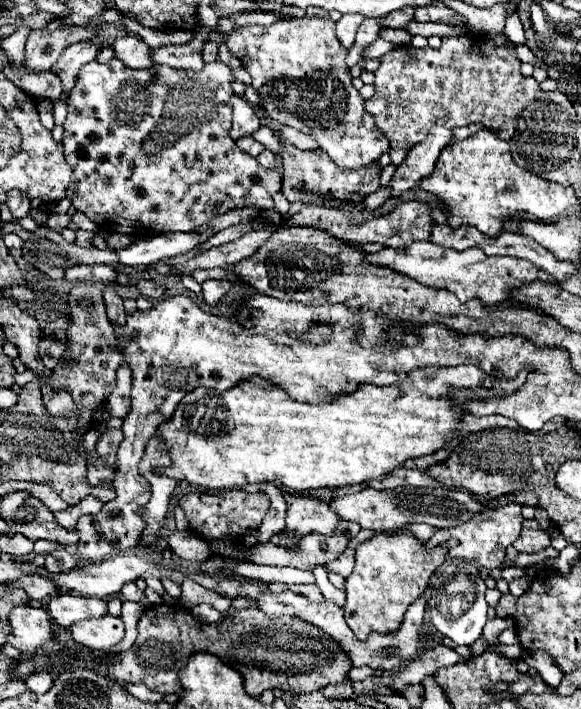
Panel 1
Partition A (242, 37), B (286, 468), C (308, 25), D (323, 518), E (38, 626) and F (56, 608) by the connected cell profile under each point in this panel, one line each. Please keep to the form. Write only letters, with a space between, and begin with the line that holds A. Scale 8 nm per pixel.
A C
B
D
E
F

